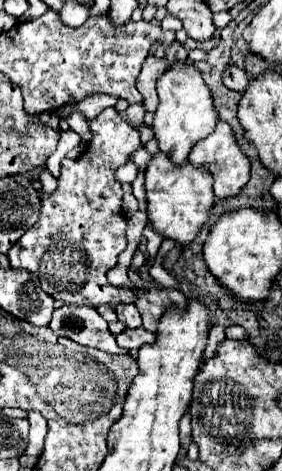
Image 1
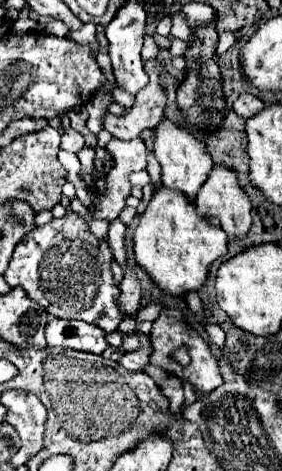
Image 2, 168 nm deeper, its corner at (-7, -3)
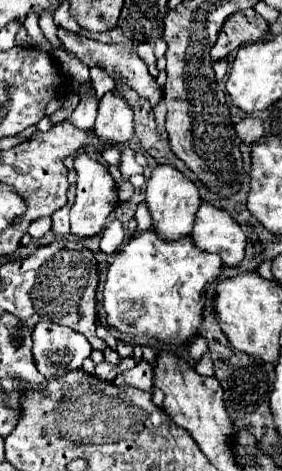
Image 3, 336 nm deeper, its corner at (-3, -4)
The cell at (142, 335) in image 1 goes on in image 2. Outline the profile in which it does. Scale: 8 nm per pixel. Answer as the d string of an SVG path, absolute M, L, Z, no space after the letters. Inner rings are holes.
M151 347L139 349L139 351L135 351L135 353L127 353L127 355L121 357L119 365L123 365L127 371L141 373L141 371L145 371L145 367L147 367L147 363L149 363L149 355L151 355L151 353L153 353Z

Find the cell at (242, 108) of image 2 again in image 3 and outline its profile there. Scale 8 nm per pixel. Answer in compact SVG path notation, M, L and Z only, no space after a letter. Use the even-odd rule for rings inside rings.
M253 116L241 118L241 120L235 124L235 130L237 130L237 134L241 136L241 140L243 140L245 144L253 144L255 140L259 140L259 138L263 136L261 120L259 120L259 118L253 118Z

